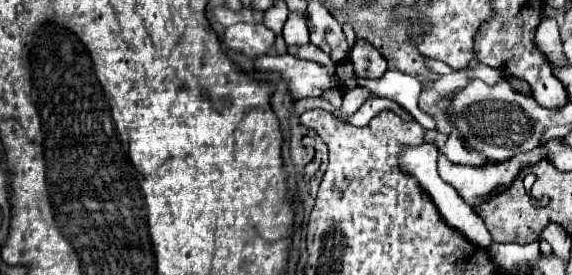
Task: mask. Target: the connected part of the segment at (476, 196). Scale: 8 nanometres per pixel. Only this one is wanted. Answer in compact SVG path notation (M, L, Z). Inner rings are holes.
M534 148L532 152L518 152L516 156L512 156L510 160L506 162L500 162L500 164L486 164L486 166L466 166L466 164L454 164L450 162L444 154L438 156L438 174L442 176L442 180L446 180L448 184L452 184L456 188L456 192L470 204L480 204L482 200L488 200L490 196L498 194L498 192L504 192L506 188L510 188L510 184L518 178L518 174L522 172L522 168L526 166L534 166L538 164L540 160L548 160L548 150L546 148Z

